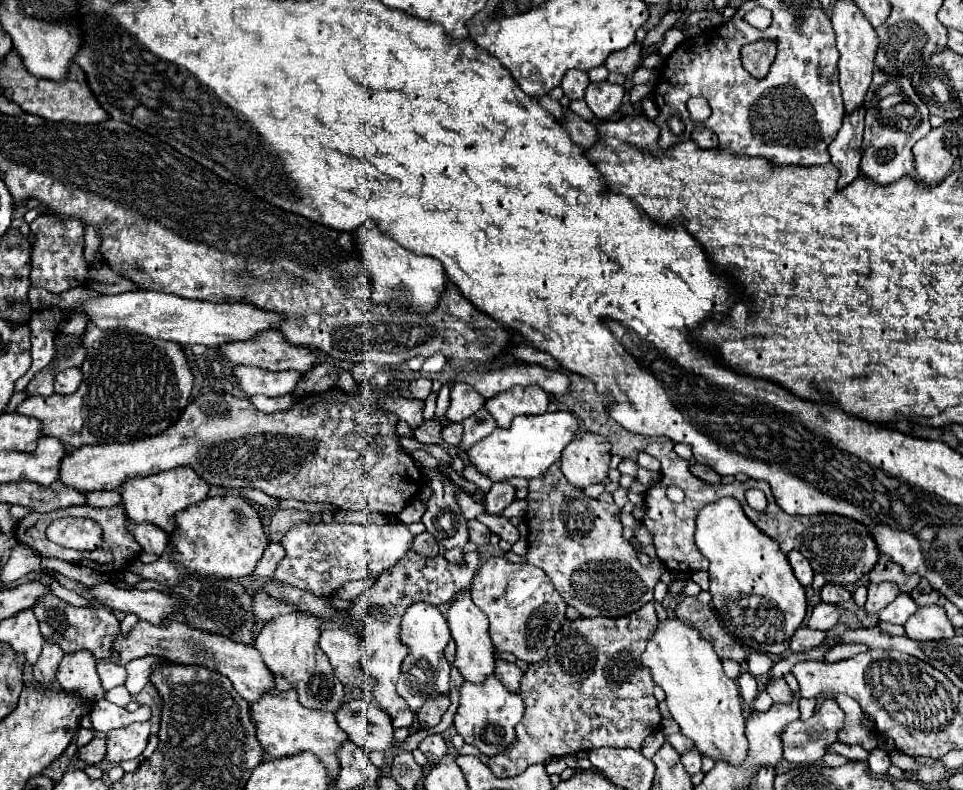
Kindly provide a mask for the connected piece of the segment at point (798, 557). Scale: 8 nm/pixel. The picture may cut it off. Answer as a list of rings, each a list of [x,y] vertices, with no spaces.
[[[791,551],[787,557],[789,557],[789,563],[791,563],[791,567],[793,567],[795,577],[799,579],[799,583],[803,587],[809,587],[811,581],[813,581],[813,575],[815,575],[813,569],[811,569],[811,565],[809,565],[809,561],[799,551]]]

